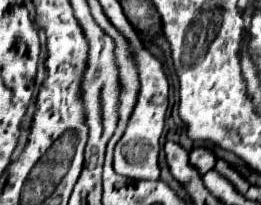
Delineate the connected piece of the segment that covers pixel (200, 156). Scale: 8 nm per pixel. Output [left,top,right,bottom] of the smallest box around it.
[190,146,216,174]

